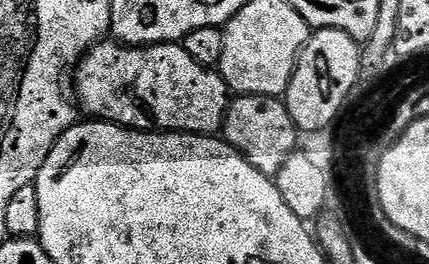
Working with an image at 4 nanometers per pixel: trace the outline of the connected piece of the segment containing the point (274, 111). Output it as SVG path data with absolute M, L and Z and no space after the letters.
M238 95L230 103L225 115L223 139L236 152L241 152L263 175L276 177L283 160L297 147L299 130L293 124L284 99L276 96L243 96Z

